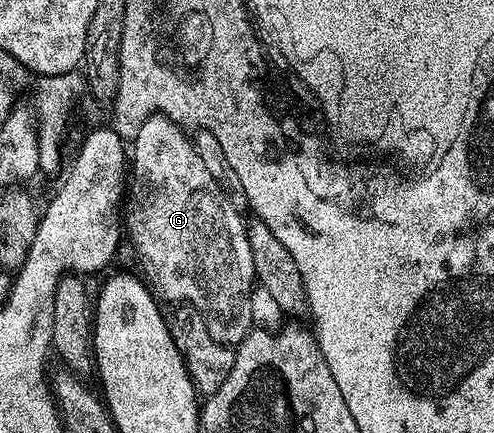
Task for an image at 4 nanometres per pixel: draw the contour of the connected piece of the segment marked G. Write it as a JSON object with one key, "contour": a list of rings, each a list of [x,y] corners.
{"contour":[[[151,115],[132,138],[128,196],[124,201],[124,229],[130,232],[130,241],[138,252],[138,261],[146,272],[145,280],[173,303],[196,307],[196,311],[204,315],[204,323],[208,323],[212,339],[222,345],[236,347],[254,325],[250,294],[254,292],[256,282],[252,251],[246,238],[247,222],[242,221],[243,214],[227,199],[216,179],[212,179],[208,167],[204,167],[204,159],[196,155],[193,140],[188,133],[186,137],[186,133],[187,130],[172,119]]]}

